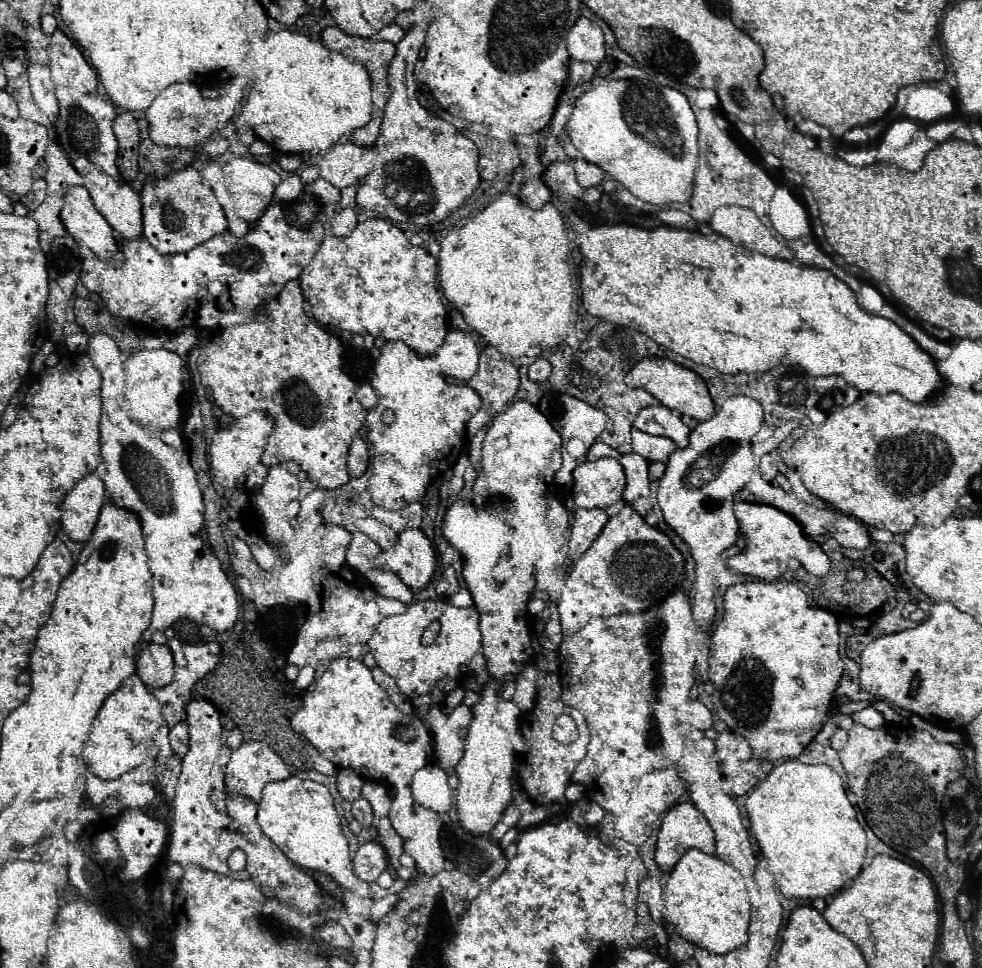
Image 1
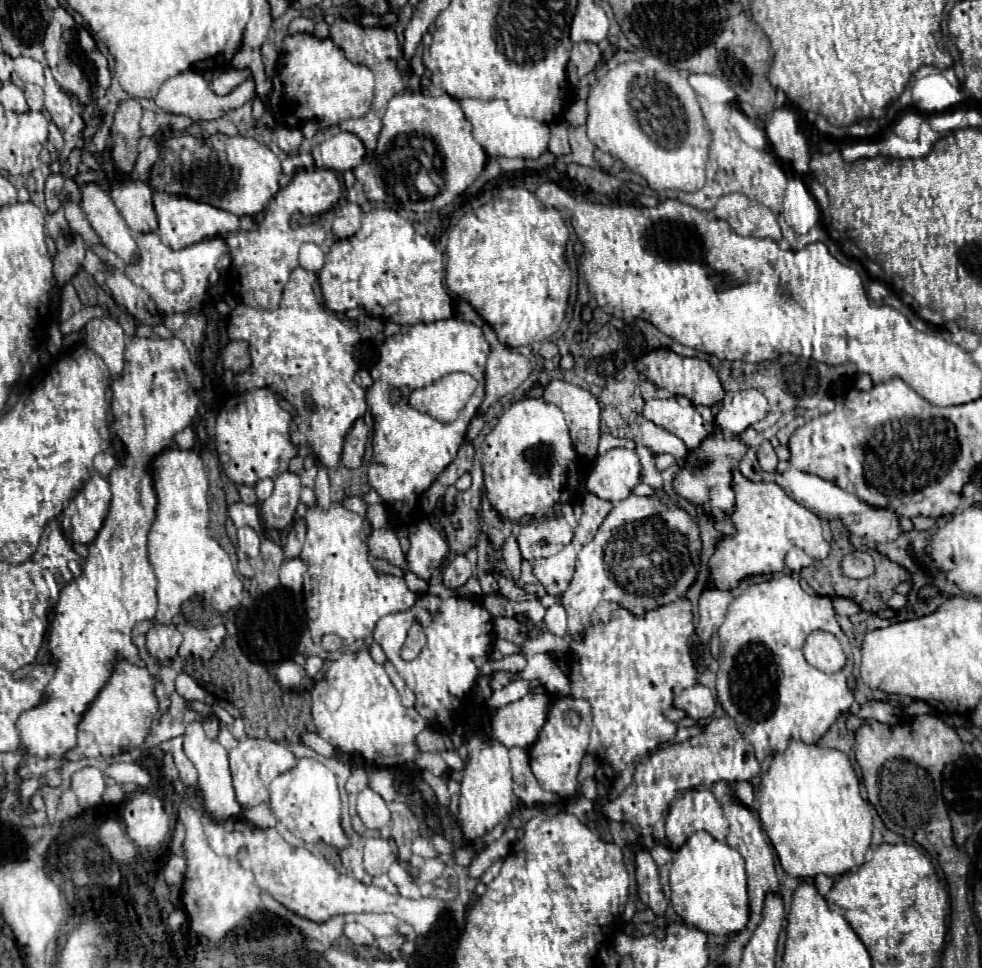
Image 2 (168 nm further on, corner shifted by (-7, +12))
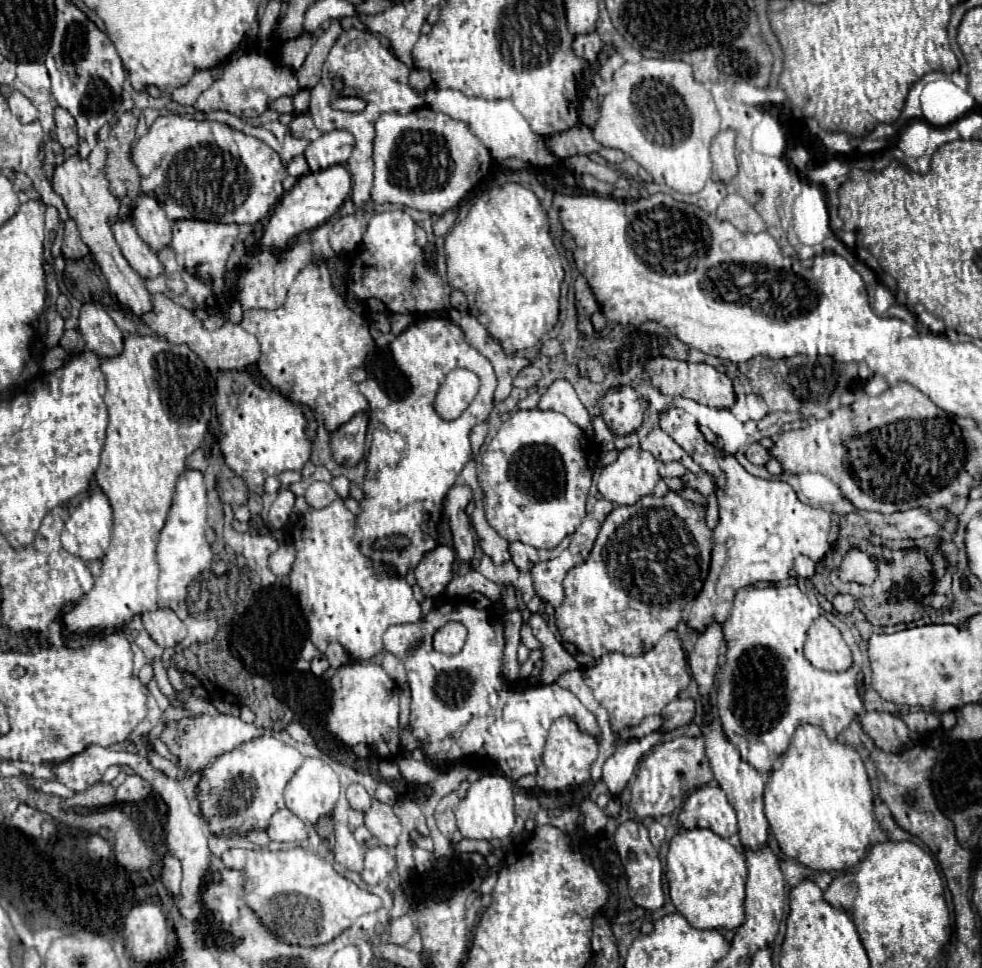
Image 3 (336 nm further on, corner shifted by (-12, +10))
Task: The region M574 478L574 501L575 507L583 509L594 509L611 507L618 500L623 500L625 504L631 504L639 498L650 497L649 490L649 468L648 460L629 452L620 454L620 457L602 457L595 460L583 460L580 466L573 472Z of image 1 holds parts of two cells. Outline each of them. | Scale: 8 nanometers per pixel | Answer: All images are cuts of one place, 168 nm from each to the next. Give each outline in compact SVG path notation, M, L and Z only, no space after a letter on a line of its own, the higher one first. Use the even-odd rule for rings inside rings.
M633 452L620 454L617 460L622 465L625 475L621 500L625 504L631 504L639 498L650 497L652 492L649 490L648 460Z
M615 457L583 460L573 472L575 507L594 509L611 507L621 500L625 475Z

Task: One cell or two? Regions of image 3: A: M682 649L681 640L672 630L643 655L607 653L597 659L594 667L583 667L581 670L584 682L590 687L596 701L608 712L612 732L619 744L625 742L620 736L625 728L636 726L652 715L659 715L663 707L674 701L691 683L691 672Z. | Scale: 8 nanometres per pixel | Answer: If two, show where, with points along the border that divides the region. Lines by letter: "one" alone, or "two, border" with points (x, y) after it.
A: one

